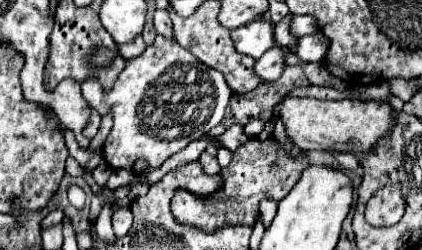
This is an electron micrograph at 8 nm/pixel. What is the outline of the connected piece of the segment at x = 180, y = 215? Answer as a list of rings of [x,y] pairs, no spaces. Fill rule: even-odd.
[[[270,137],[266,141],[250,139],[232,153],[230,165],[220,169],[220,177],[224,179],[222,189],[208,197],[194,197],[194,193],[186,189],[176,189],[170,203],[172,215],[180,225],[190,225],[202,229],[204,233],[214,233],[226,225],[254,227],[260,217],[260,201],[280,201],[282,197],[286,197],[288,191],[296,185],[302,169],[306,169],[308,165],[310,161],[302,151],[286,153],[276,137]]]

